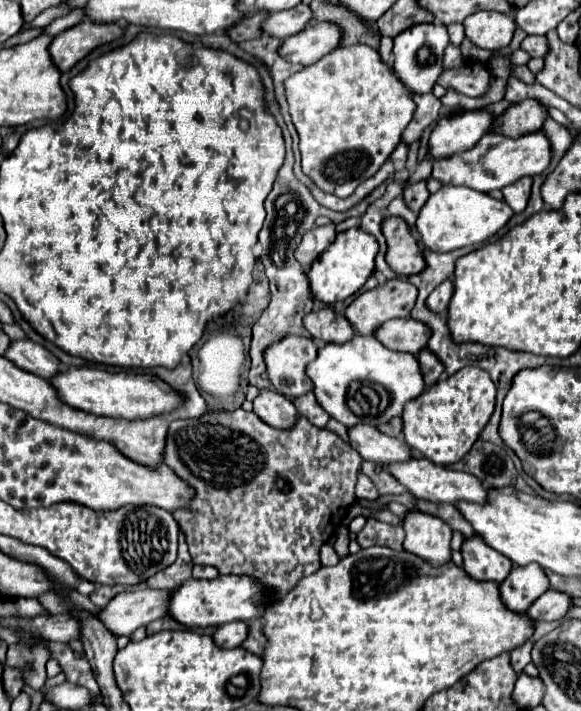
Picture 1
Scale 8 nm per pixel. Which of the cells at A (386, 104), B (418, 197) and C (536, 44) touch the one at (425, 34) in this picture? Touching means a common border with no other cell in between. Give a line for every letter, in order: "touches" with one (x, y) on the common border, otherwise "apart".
A: touches (403, 83)
B: apart
C: apart

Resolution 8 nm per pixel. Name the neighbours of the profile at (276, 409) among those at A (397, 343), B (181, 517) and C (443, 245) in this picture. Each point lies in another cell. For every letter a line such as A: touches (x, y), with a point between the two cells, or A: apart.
A: apart
B: touches (271, 425)
C: apart

